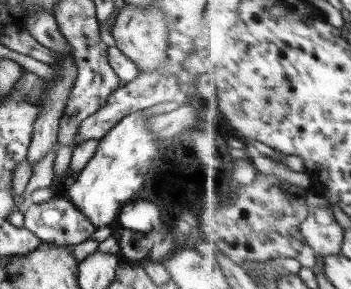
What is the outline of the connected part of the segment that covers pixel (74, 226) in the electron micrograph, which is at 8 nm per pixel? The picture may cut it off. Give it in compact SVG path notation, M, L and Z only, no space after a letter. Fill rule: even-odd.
M59 196L41 204L26 205L24 213L24 230L30 231L42 243L57 246L75 246L91 238L95 228L86 216L66 197Z

